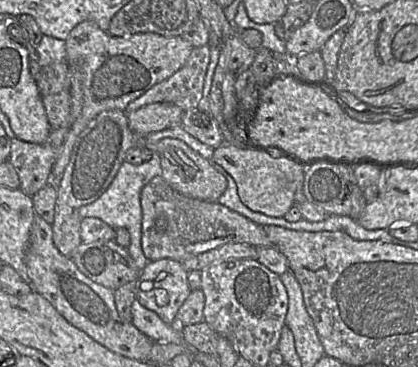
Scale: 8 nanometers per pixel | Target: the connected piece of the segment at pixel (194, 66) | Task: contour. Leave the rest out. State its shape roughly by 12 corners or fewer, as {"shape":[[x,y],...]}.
{"shape":[[208,44],[194,47],[177,72],[130,102],[172,103],[184,111],[202,98]]}

